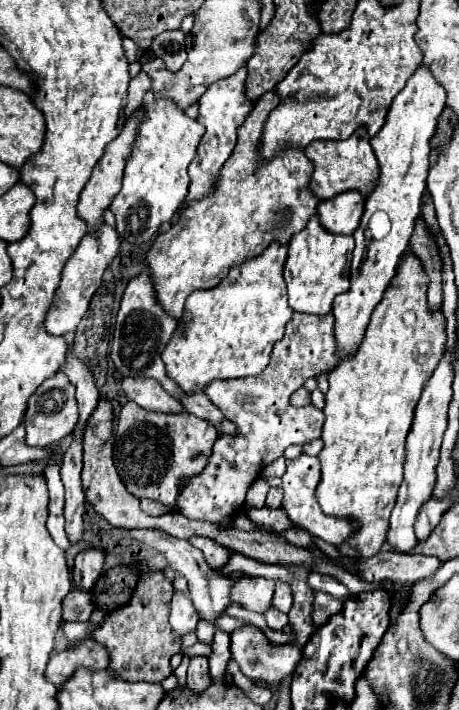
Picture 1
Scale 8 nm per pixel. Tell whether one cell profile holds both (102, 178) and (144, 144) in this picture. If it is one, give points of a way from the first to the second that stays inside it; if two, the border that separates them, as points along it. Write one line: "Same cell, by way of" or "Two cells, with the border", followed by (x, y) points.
Two cells, with the border (110, 205), (113, 198), (121, 191), (126, 161), (131, 155), (131, 146), (137, 137), (137, 130), (142, 122), (142, 117), (144, 117)

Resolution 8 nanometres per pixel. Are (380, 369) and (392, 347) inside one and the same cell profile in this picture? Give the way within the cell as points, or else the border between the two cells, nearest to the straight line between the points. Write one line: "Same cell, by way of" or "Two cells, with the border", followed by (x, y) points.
Same cell, by way of (386, 358)

